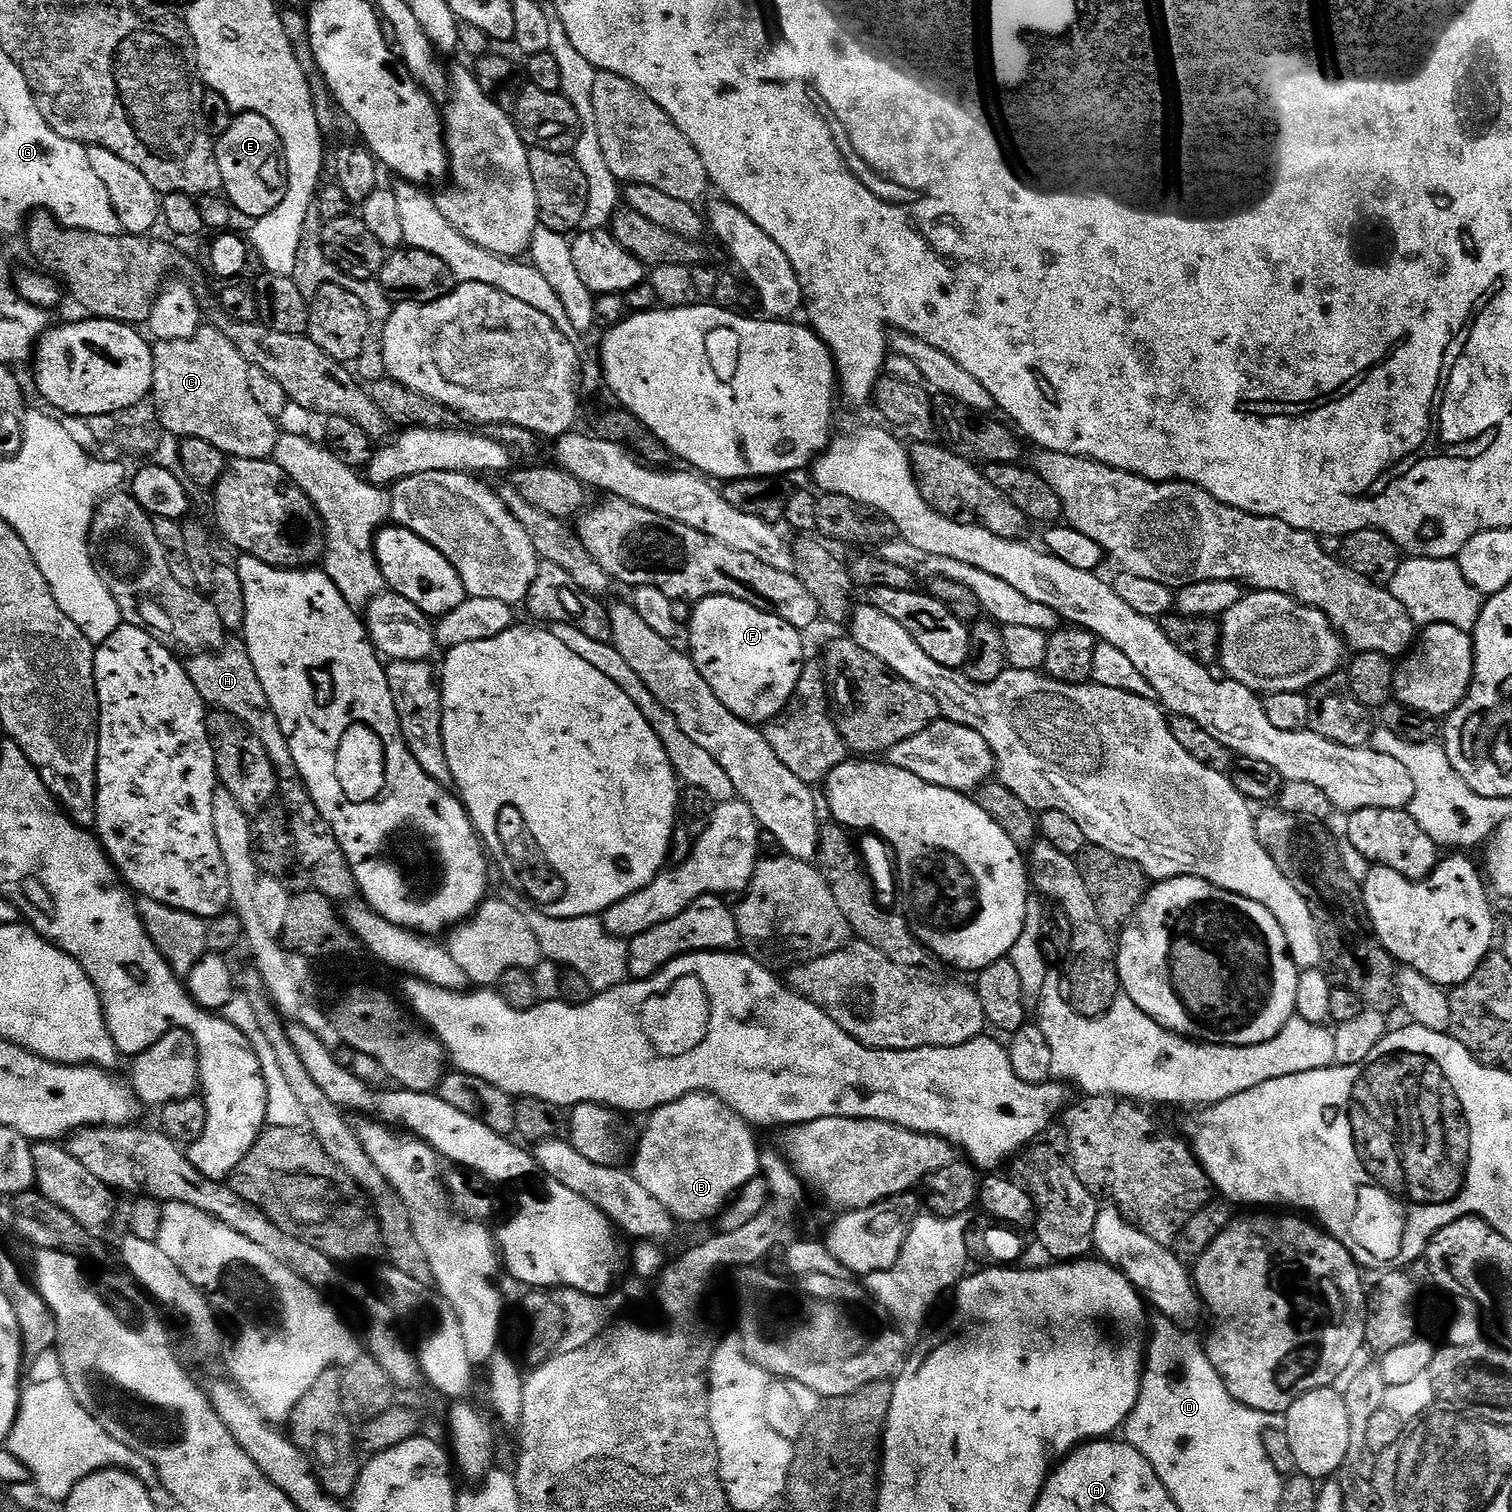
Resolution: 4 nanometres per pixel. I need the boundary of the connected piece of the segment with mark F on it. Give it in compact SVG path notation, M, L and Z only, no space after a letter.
M708 596L695 601L693 608L686 640L688 636L687 647L698 674L706 678L722 706L748 724L764 726L775 720L791 704L804 675L801 629L729 596Z

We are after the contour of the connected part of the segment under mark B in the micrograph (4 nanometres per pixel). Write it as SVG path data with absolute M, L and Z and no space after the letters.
M688 1092L677 1100L657 1108L647 1117L647 1120L648 1129L645 1130L644 1137L640 1140L640 1149L636 1152L636 1168L634 1167L634 1175L636 1181L639 1182L649 1194L654 1194L654 1198L658 1198L658 1202L662 1202L664 1209L677 1221L683 1222L683 1220L685 1220L688 1224L700 1224L703 1220L710 1219L711 1216L723 1210L724 1203L726 1203L739 1188L744 1188L752 1179L757 1179L760 1170L759 1160L761 1151L759 1146L756 1146L756 1136L752 1133L755 1132L753 1125L741 1118L730 1105L719 1100L717 1096L713 1096L711 1092Z

